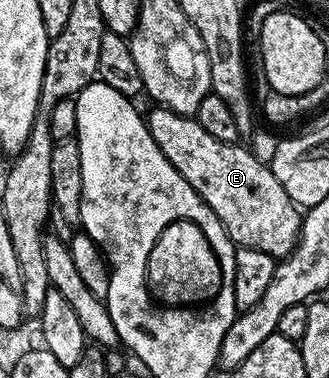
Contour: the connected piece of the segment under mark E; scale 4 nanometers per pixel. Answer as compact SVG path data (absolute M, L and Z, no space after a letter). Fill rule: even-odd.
M152 107L146 113L146 124L154 143L166 155L166 159L194 187L194 191L218 215L222 227L228 232L228 238L233 245L241 249L253 249L254 251L266 251L266 255L283 259L292 253L296 245L296 238L300 235L301 210L286 195L282 183L274 176L271 168L264 165L248 149L243 149L243 144L222 143L222 139L214 139L196 121L195 116L183 117L181 113L175 113L163 107Z

